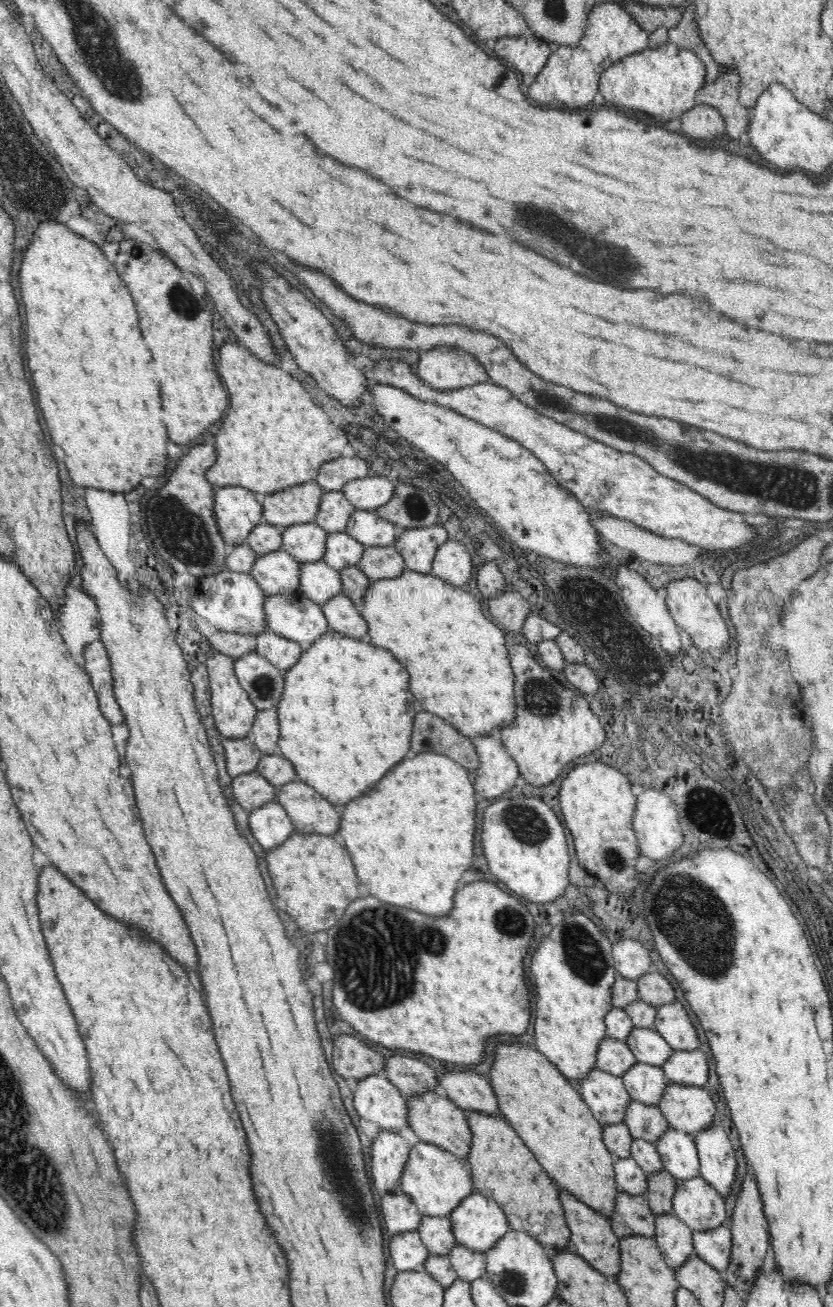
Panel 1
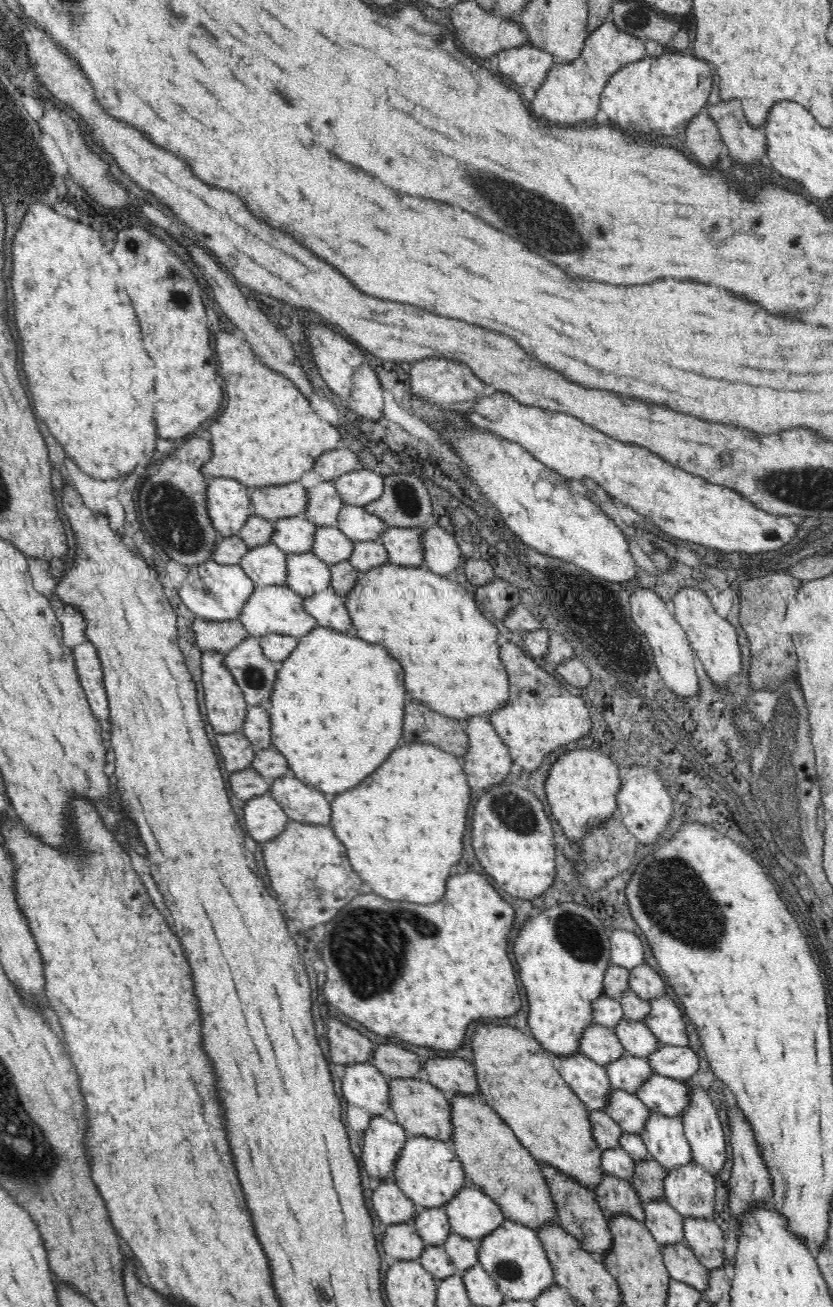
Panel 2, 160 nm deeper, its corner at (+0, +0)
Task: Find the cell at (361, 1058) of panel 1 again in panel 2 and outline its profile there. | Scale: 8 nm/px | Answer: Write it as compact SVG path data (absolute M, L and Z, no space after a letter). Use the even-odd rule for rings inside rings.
M339 1015L324 1018L329 1043L329 1060L334 1064L356 1064L370 1062L375 1044L358 1030L346 1025Z

